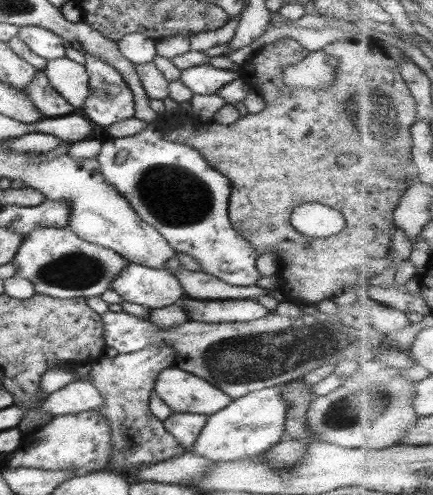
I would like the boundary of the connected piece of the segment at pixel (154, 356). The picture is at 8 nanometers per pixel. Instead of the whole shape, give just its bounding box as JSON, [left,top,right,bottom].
[88,344,187,475]

